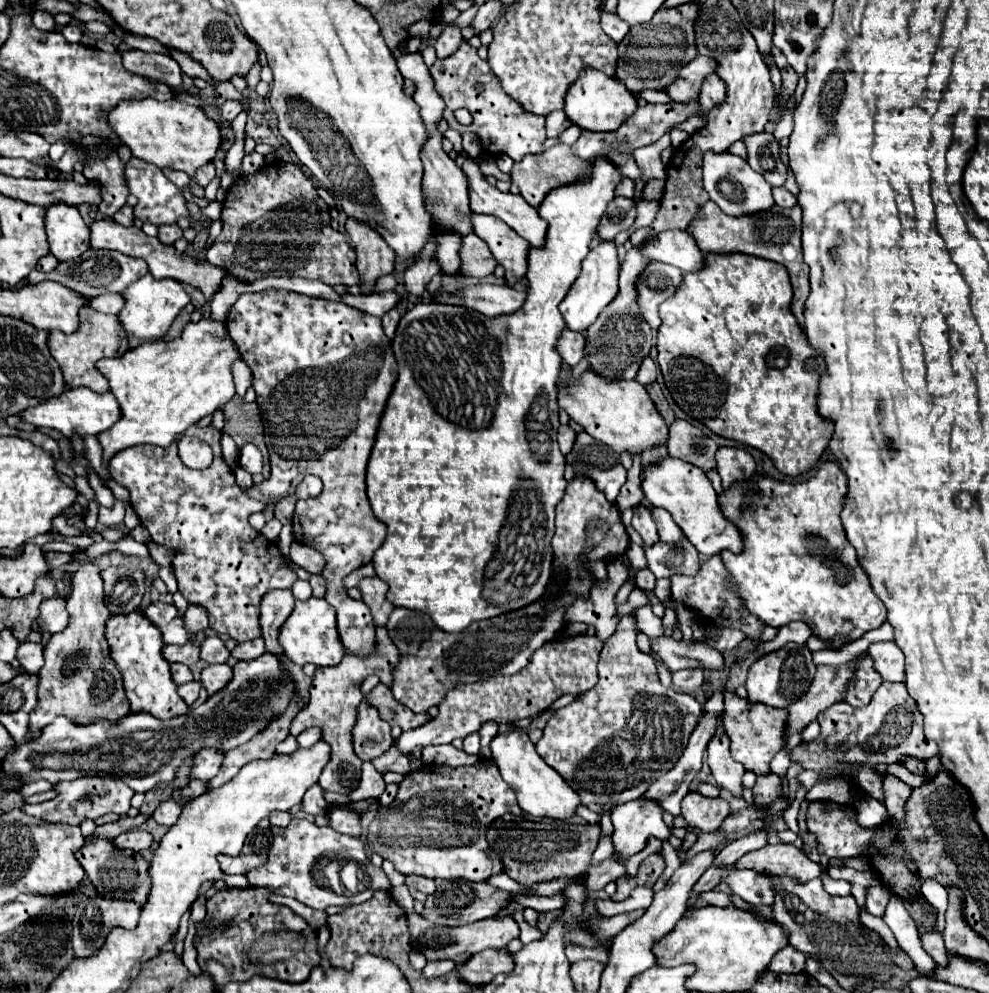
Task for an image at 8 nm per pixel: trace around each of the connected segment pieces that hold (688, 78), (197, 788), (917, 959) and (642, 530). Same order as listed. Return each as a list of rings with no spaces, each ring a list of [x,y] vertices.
[[[697,55],[691,63],[683,65],[677,73],[677,79],[665,87],[665,93],[671,97],[671,101],[679,101],[679,103],[689,103],[695,101],[699,97],[701,91],[701,83],[707,75],[715,73],[715,61],[703,55]]]
[[[189,781],[185,787],[175,789],[171,797],[173,799],[179,799],[179,797],[199,797],[205,789],[207,789],[207,783],[205,781]]]
[[[891,897],[883,921],[893,931],[899,947],[913,959],[915,969],[919,971],[919,975],[933,977],[933,973],[935,973],[935,961],[923,949],[921,939],[917,935],[917,927],[911,921],[911,917],[907,915],[907,911],[903,907],[903,901],[899,897]]]
[[[637,505],[637,507],[635,507],[633,527],[635,527],[637,533],[641,535],[645,547],[651,547],[651,545],[655,545],[655,543],[659,541],[657,527],[655,527],[655,521],[653,521],[653,517],[651,517],[651,509],[649,509],[649,507],[645,507],[645,505]]]

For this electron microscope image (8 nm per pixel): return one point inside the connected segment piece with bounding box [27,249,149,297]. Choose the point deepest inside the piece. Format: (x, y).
(99, 271)

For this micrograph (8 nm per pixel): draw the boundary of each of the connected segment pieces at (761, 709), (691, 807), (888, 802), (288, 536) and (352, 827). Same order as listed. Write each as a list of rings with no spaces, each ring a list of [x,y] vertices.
[[[725,691],[725,713],[721,717],[727,737],[731,739],[731,753],[733,757],[749,771],[757,775],[771,773],[771,759],[777,751],[787,745],[787,709],[775,709],[767,705],[749,705],[747,701],[739,699],[735,693]]]
[[[687,793],[681,803],[685,809],[685,821],[707,833],[717,833],[723,829],[723,821],[731,815],[729,803],[723,799],[709,799],[699,793]]]
[[[885,777],[883,781],[883,791],[885,791],[885,807],[889,811],[889,819],[893,821],[903,821],[903,805],[907,803],[907,797],[911,797],[911,787],[897,777]]]
[[[283,525],[281,533],[279,535],[279,541],[276,543],[277,548],[281,551],[281,554],[285,557],[289,556],[289,548],[291,543],[295,540],[292,526]]]
[[[329,807],[329,813],[327,817],[331,819],[331,827],[339,833],[347,833],[347,835],[359,835],[361,833],[361,827],[359,827],[359,813],[347,809],[347,807]]]

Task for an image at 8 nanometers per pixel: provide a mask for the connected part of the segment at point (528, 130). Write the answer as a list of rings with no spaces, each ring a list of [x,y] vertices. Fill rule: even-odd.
[[[463,43],[451,57],[437,59],[433,63],[435,89],[445,101],[445,121],[459,133],[475,133],[489,155],[509,155],[513,161],[521,161],[525,155],[539,155],[545,151],[545,117],[527,113],[517,101],[513,101],[499,85],[499,79],[491,73],[487,61],[477,55],[477,49]],[[467,107],[473,117],[473,125],[463,127],[453,117],[453,111]]]

